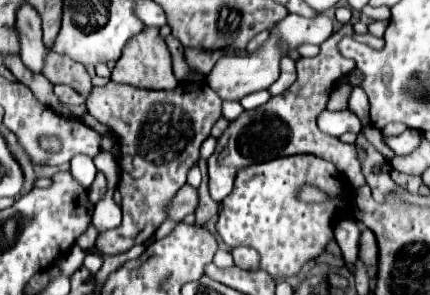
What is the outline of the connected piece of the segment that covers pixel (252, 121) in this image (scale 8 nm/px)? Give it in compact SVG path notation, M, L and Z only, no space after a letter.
M344 24L338 32L334 32L326 42L320 44L320 52L314 58L298 58L296 60L296 82L280 96L270 98L264 106L242 112L236 120L230 122L230 126L224 130L224 134L218 138L216 152L208 158L208 176L210 176L210 196L214 202L222 202L234 188L234 178L240 166L256 164L274 160L280 156L292 156L292 154L314 154L322 160L332 162L340 174L348 178L348 182L354 188L360 188L360 184L366 184L364 174L360 172L360 160L356 154L354 144L344 144L334 136L322 134L316 126L316 118L322 110L326 110L328 98L332 90L338 86L338 82L350 74L356 68L354 60L342 58L336 44L342 36L352 36L362 44L368 44L374 50L384 48L384 40L376 38L372 34L356 34L352 30L352 24Z

